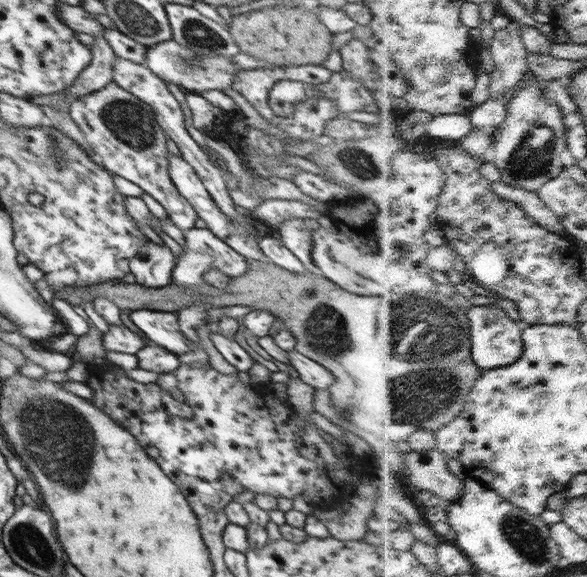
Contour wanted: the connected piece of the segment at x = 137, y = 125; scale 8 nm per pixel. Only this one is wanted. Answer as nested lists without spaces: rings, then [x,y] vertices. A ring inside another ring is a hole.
[[[112,81],[106,87],[73,101],[69,115],[84,134],[90,148],[102,157],[105,170],[138,184],[162,205],[169,219],[180,230],[194,228],[198,218],[196,210],[170,179],[166,146],[168,137],[156,123],[156,115],[148,103],[140,101]]]

